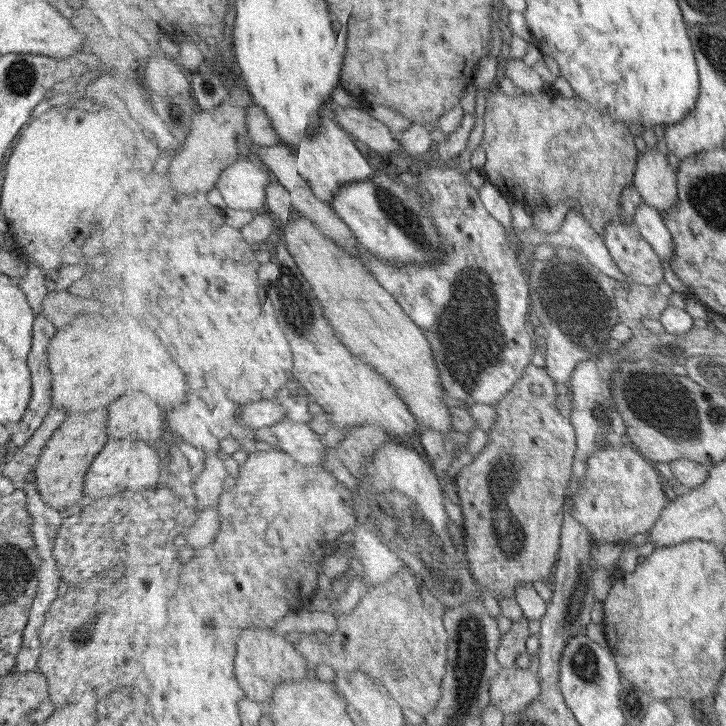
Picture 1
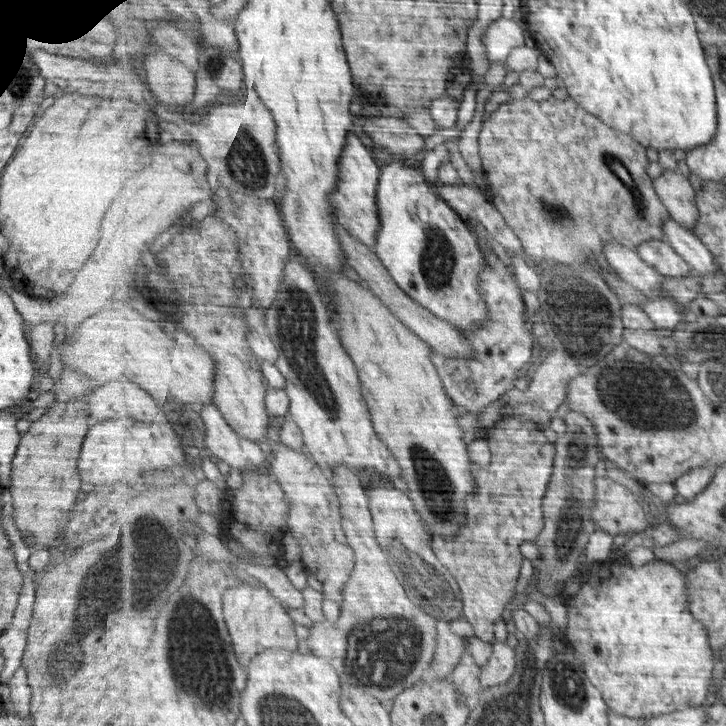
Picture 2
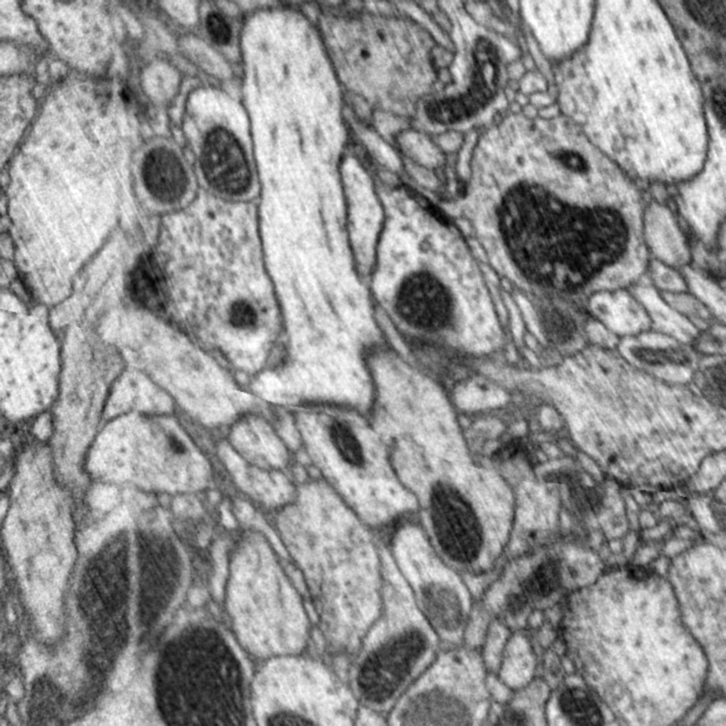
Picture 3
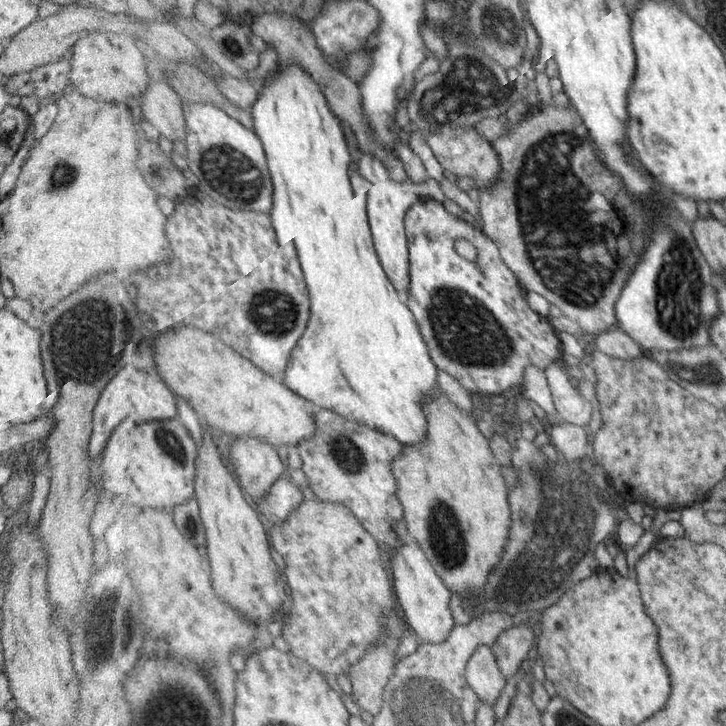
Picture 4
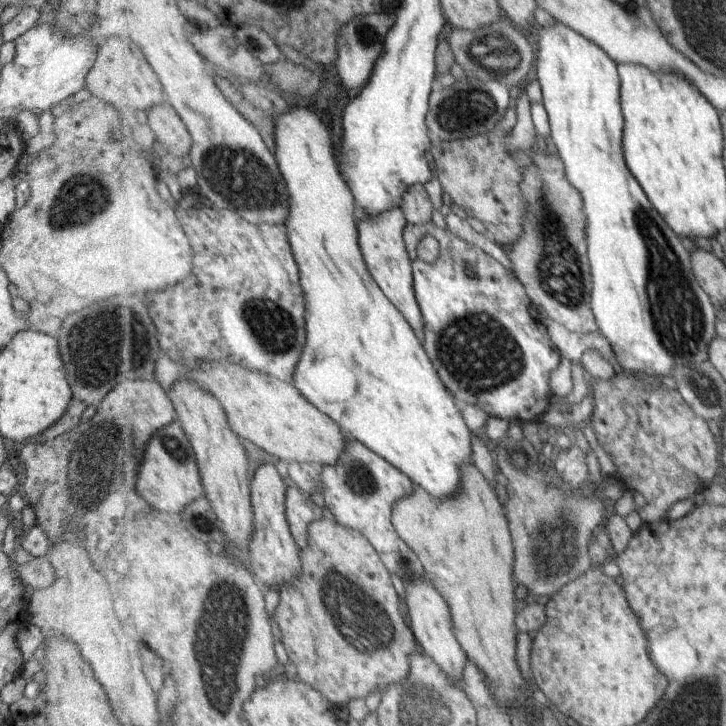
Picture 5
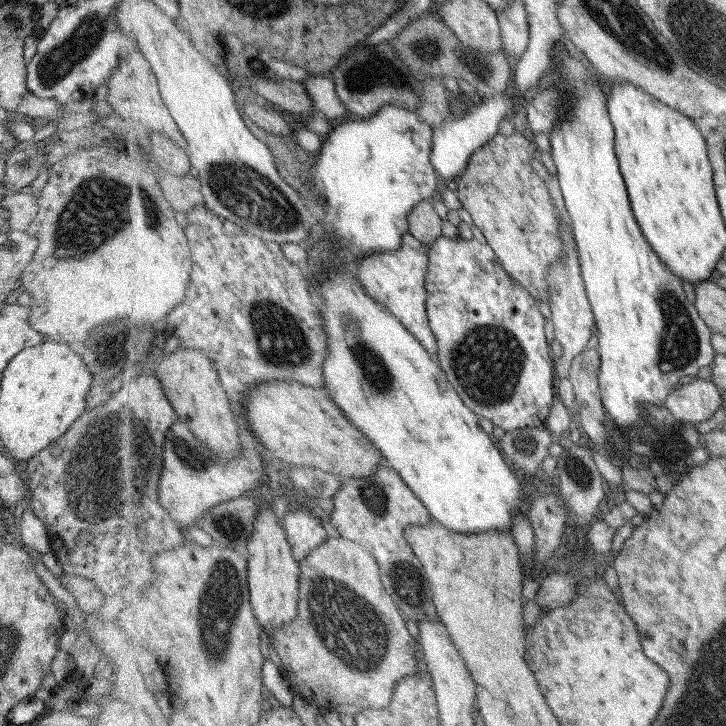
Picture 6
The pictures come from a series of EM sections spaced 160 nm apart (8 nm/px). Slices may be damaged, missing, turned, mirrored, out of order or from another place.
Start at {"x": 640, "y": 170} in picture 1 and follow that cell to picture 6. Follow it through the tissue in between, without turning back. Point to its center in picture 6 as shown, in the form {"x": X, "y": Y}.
{"x": 719, "y": 310}

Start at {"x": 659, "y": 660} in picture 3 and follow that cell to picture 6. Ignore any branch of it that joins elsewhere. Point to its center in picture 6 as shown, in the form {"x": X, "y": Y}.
{"x": 607, "y": 690}

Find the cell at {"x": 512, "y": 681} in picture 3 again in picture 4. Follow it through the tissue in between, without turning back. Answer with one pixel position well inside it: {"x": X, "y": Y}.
{"x": 510, "y": 650}

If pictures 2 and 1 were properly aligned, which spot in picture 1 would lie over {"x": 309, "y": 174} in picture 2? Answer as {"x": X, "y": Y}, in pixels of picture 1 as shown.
{"x": 303, "y": 179}

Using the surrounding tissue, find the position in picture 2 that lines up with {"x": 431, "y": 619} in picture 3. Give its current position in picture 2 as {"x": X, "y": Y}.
{"x": 417, "y": 610}

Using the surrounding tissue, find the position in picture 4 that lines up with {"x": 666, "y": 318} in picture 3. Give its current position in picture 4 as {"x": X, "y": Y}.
{"x": 702, "y": 318}

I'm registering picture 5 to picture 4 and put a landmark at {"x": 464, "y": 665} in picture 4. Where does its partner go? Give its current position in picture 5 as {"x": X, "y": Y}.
{"x": 465, "y": 665}

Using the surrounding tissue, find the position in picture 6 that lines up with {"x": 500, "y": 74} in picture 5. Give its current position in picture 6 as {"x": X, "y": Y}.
{"x": 494, "y": 76}

